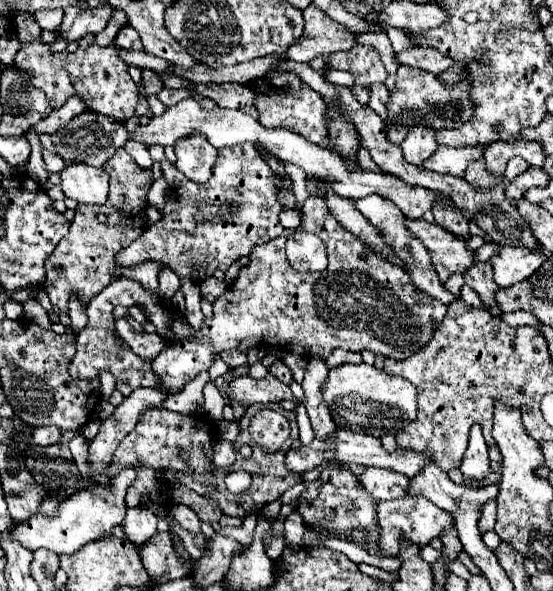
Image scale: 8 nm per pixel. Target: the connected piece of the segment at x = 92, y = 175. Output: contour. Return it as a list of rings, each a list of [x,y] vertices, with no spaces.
[[[68,163],[62,171],[62,191],[78,203],[102,205],[108,195],[108,175],[104,169],[86,163]]]

